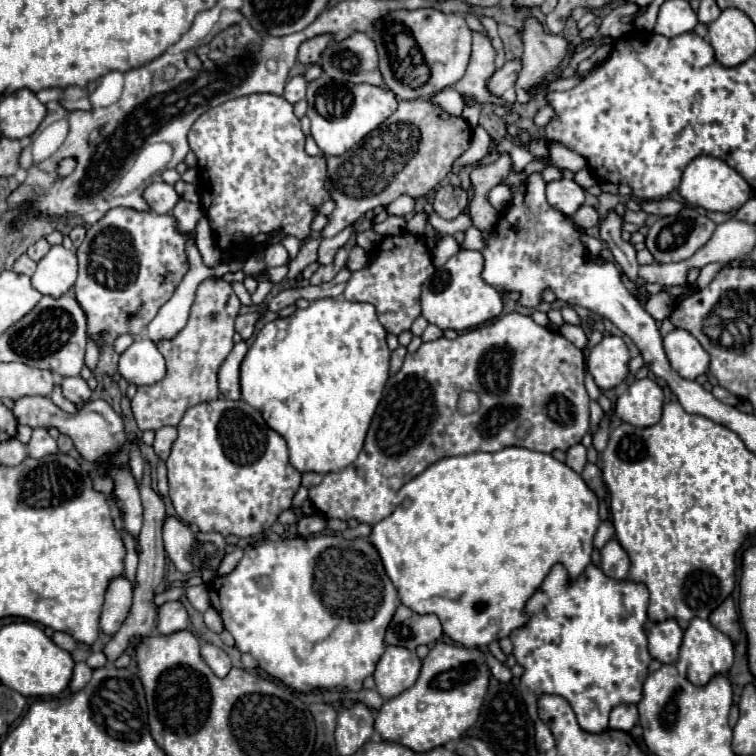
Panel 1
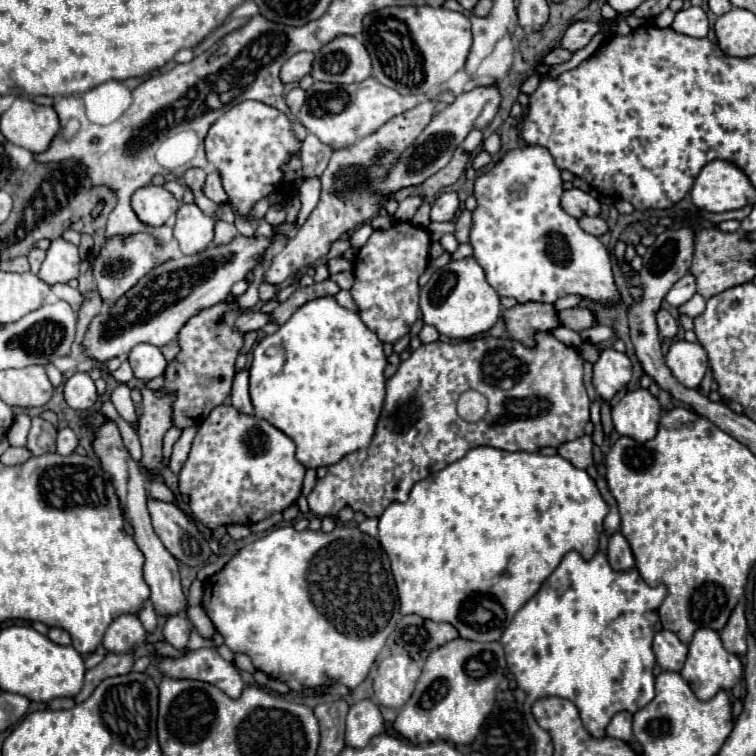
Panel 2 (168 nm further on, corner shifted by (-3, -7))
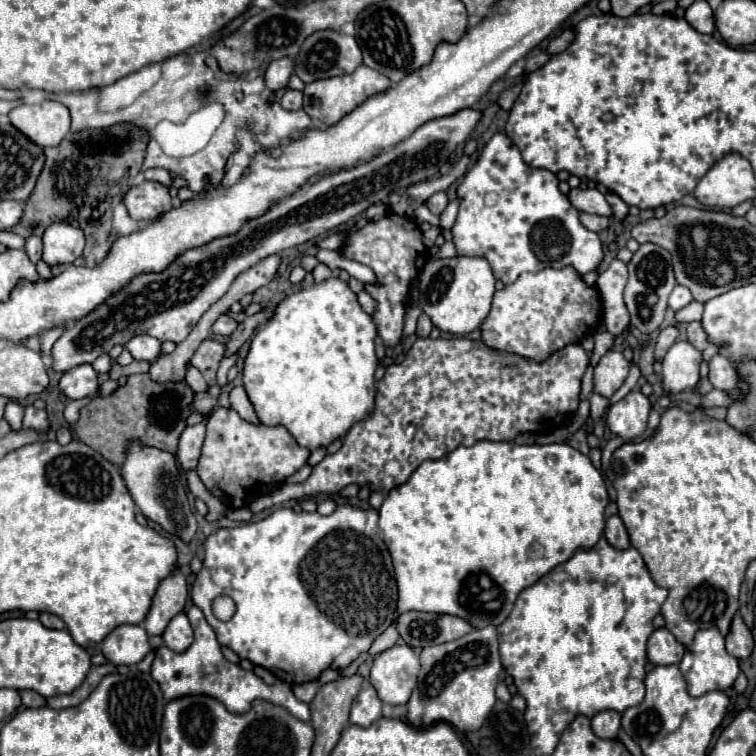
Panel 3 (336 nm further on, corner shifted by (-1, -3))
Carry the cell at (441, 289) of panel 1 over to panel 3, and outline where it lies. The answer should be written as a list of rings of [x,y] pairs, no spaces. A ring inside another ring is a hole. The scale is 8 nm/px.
[[[454,256],[454,258],[436,258],[428,260],[424,270],[418,276],[420,284],[420,298],[418,306],[424,314],[430,316],[432,324],[442,332],[450,334],[468,334],[482,326],[490,312],[490,304],[494,298],[494,276],[484,262],[484,258],[468,258],[468,256]]]

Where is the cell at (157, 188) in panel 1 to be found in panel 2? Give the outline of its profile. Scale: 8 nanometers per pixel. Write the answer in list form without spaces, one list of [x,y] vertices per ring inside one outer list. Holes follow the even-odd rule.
[[[150,184],[138,188],[132,196],[132,210],[146,226],[162,226],[170,216],[176,214],[178,208],[180,202],[162,186]]]

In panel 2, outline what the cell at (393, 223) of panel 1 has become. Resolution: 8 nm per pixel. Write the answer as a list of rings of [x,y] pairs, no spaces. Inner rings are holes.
[[[362,224],[360,228],[356,228],[356,230],[350,234],[350,246],[352,246],[352,248],[362,248],[362,246],[366,244],[366,240],[370,238],[372,232],[374,232],[374,230],[372,230],[370,224]]]

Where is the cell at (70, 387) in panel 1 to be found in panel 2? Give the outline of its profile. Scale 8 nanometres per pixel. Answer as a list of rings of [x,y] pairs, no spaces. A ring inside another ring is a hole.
[[[76,372],[64,384],[64,398],[74,410],[90,410],[98,398],[94,380],[86,372]]]

